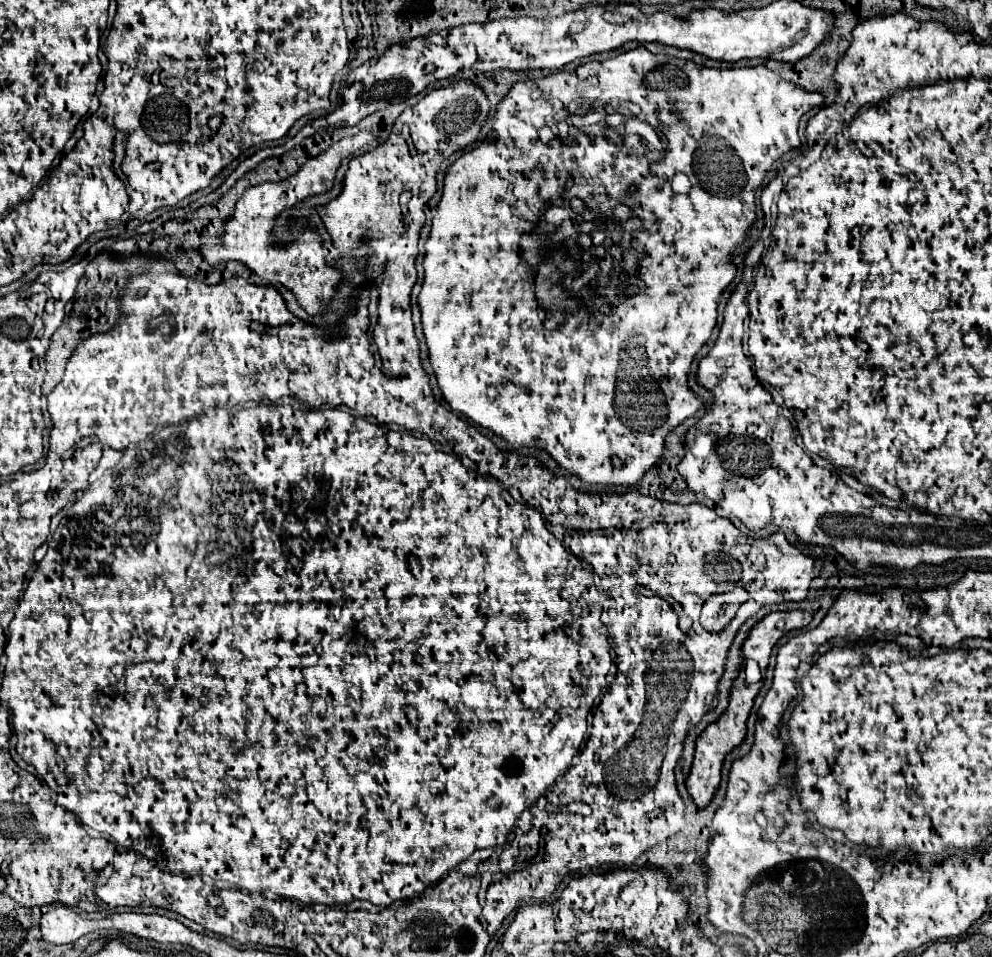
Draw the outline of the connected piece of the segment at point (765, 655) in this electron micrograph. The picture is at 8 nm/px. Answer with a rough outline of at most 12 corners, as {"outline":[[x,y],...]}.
{"outline":[[811,610],[771,612],[747,636],[746,659],[769,664],[783,634],[805,628]]}

